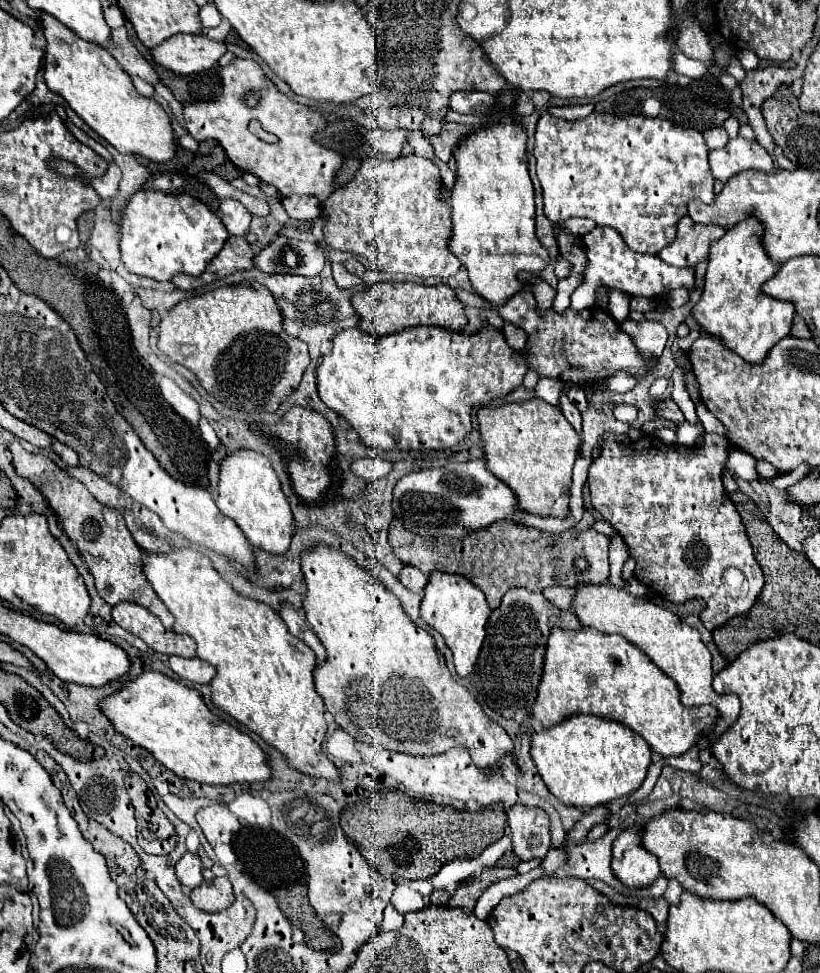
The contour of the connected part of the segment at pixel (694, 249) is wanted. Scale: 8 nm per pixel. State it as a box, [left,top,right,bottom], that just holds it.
[658,217,726,267]

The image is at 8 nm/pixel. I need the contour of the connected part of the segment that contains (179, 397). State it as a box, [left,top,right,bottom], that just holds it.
[160,379,200,425]

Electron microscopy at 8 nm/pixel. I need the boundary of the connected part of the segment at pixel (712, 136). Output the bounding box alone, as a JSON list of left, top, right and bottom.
[704,127,730,149]

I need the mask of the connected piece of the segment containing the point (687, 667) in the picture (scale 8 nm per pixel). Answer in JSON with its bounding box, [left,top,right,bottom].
[572,583,740,741]

